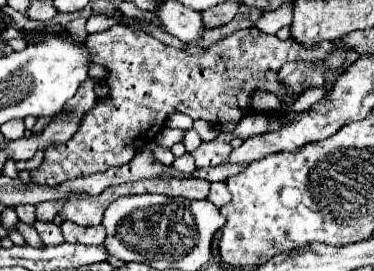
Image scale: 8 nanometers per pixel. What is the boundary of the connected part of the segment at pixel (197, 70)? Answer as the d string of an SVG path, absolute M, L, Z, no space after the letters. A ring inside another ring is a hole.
M114 24L112 28L96 34L88 34L86 46L92 52L92 62L100 64L108 70L108 78L104 80L110 88L106 98L96 100L96 108L80 120L80 128L76 130L76 136L72 140L66 140L64 144L52 146L44 152L44 162L40 168L30 172L32 182L42 186L60 186L68 180L90 176L98 172L106 172L110 166L122 166L128 160L134 158L134 154L148 142L156 138L156 134L164 128L164 120L174 114L182 112L190 118L202 118L210 124L222 126L226 122L240 122L248 112L252 112L252 96L258 90L276 94L280 100L288 96L284 92L284 86L280 84L278 72L288 60L304 60L304 62L318 62L336 48L334 42L322 42L316 46L300 46L294 40L278 40L276 36L266 36L264 32L250 28L250 30L238 30L230 36L224 36L222 40L214 42L210 48L206 48L202 54L188 54L184 50L176 50L172 46L160 44L156 38L142 30L134 30L124 24Z

